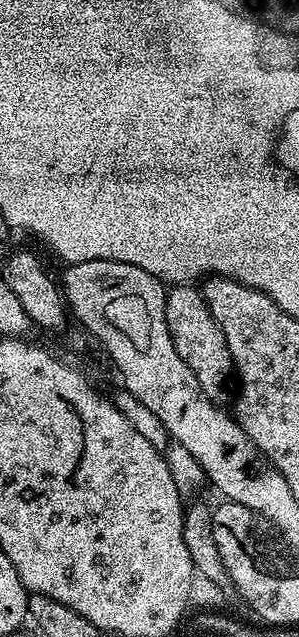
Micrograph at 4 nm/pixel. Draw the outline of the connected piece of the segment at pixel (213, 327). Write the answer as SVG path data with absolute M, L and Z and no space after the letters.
M175 285L168 290L167 324L181 361L193 369L203 392L211 400L219 401L227 391L227 382L233 379L229 345L225 341L225 333L221 333L221 325L213 321L213 313L198 286Z

